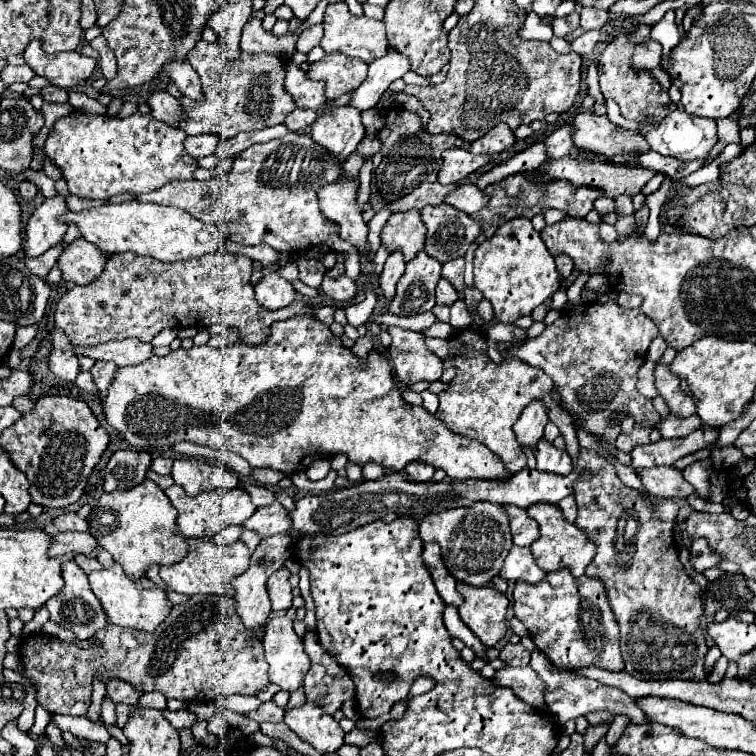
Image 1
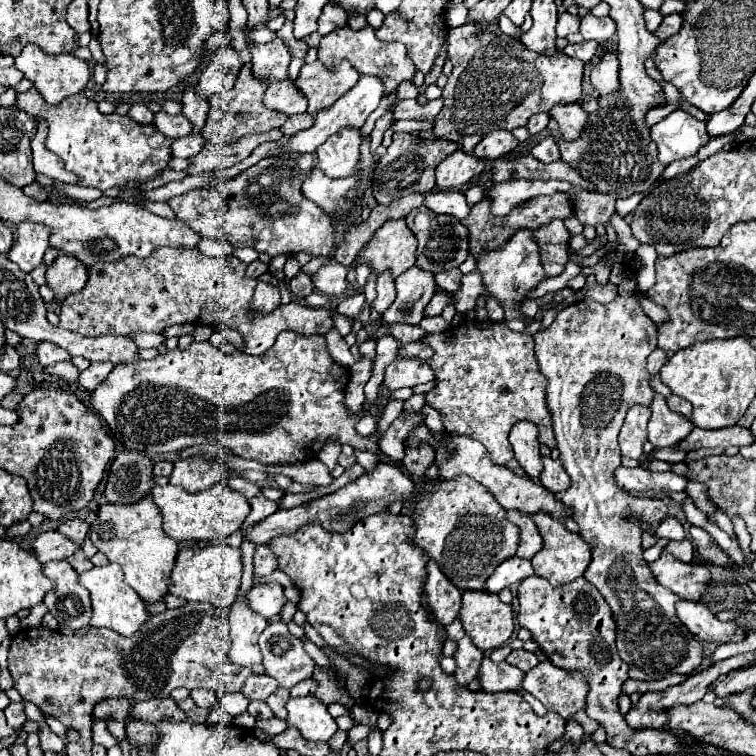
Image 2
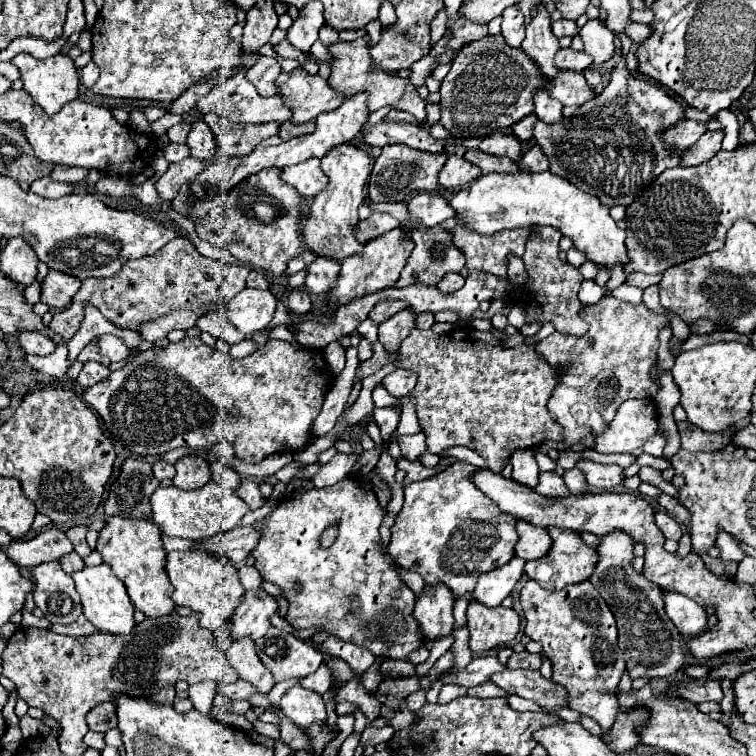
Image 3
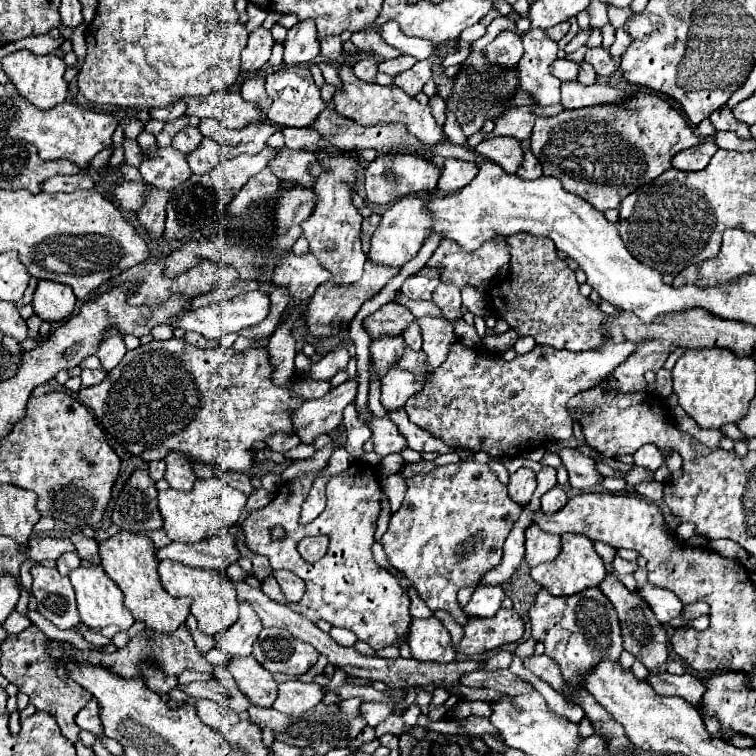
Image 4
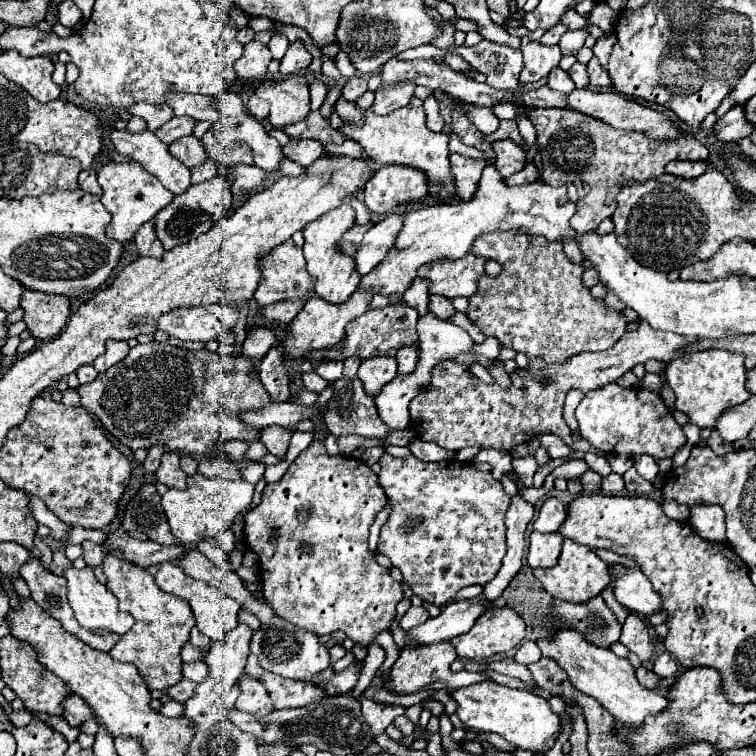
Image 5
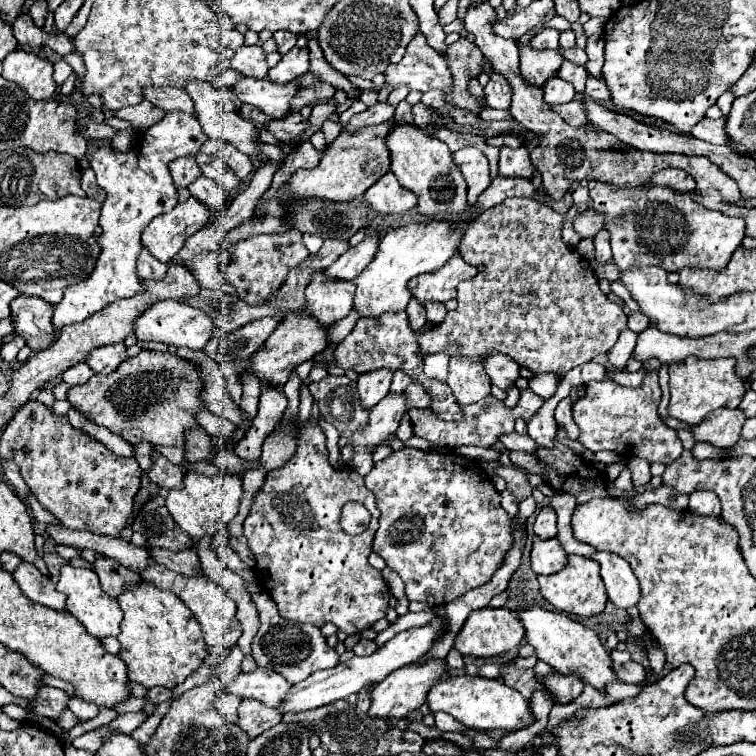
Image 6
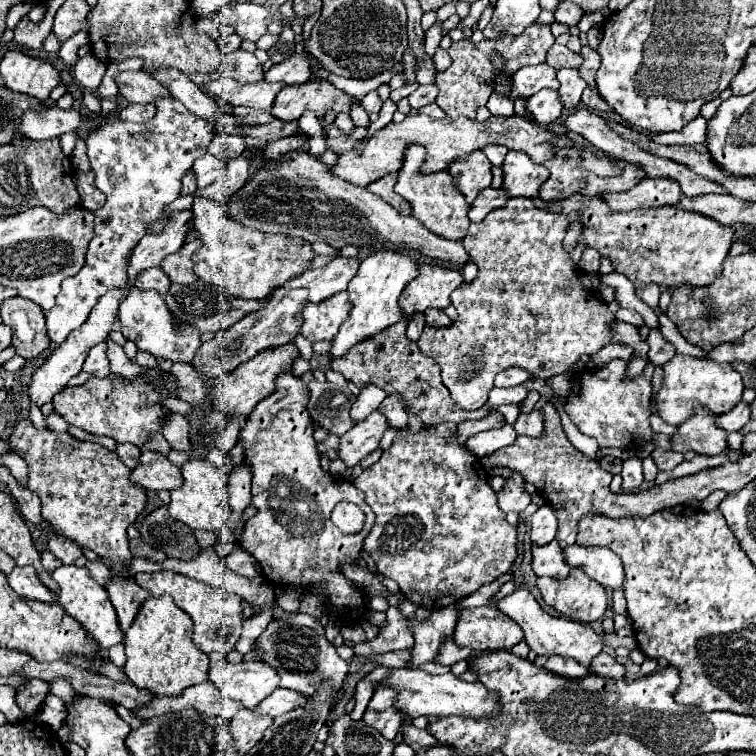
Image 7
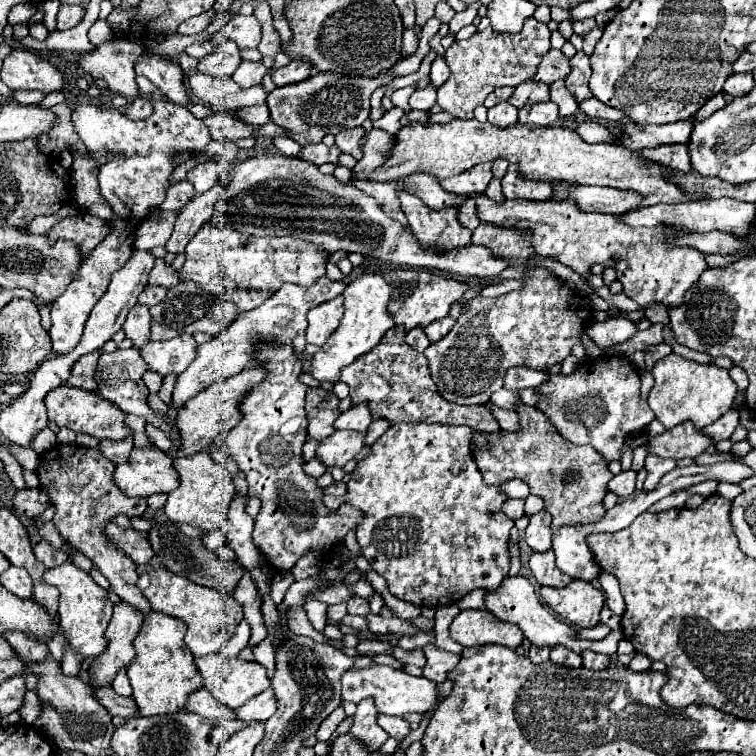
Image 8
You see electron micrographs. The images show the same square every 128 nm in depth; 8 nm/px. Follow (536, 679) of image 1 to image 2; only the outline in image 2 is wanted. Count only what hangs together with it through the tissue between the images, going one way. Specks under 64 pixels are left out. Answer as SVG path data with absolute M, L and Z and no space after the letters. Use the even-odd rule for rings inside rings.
M484 658L478 678L482 688L486 688L486 692L522 690L524 672L520 668L510 666L508 662L492 662L490 658Z

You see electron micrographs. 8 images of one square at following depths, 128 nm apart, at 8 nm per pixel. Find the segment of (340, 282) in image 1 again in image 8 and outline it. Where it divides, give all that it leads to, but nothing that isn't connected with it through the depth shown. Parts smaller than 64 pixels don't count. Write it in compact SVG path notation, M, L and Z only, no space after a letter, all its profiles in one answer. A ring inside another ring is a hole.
M212 220L202 224L198 234L188 242L184 254L186 254L186 262L184 262L182 270L180 270L182 280L194 280L206 292L214 292L214 294L226 296L228 300L232 300L240 308L240 312L260 306L284 282L292 282L292 284L300 284L300 286L312 284L316 278L324 276L324 264L328 260L328 252L318 250L310 242L294 240L294 238L244 236L244 234L240 234L236 230L230 230L230 228L218 228Z

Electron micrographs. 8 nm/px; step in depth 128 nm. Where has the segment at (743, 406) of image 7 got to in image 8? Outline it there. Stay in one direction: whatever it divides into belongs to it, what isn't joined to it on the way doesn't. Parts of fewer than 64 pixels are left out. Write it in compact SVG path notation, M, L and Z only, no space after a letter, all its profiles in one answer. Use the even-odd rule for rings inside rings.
M730 408L730 412L726 412L720 420L716 420L708 428L704 428L704 434L710 434L714 442L720 442L720 440L732 436L738 422L740 422L740 412L736 408Z

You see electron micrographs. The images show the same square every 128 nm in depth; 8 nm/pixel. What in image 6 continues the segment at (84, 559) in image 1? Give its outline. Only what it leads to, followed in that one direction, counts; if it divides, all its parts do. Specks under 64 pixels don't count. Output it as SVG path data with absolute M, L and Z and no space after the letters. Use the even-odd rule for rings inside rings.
M44 554L42 558L44 558L46 566L48 566L48 572L50 572L50 578L58 580L58 574L60 574L60 568L62 568L62 566L66 564L66 560L64 560L62 556L58 556L58 554Z

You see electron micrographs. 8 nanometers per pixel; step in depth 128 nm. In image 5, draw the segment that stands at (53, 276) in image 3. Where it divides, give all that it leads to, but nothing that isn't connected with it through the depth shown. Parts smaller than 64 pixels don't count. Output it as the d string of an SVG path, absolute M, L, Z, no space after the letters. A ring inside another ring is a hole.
M26 290L20 306L24 308L24 322L30 334L38 340L54 338L70 316L70 298L64 294L42 294Z

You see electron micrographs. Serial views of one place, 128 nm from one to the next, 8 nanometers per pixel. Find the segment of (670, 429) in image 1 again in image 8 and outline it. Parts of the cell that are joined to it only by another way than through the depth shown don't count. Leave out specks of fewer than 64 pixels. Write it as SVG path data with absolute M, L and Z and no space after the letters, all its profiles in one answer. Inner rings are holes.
M624 470L618 476L614 476L608 482L608 490L616 492L620 498L628 498L636 492L636 472L634 470Z

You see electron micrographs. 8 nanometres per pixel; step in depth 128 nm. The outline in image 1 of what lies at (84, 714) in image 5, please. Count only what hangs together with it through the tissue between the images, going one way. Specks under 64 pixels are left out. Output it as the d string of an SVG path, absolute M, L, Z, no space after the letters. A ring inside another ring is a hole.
M106 678L106 694L114 700L114 702L122 702L122 704L130 704L136 706L140 696L144 692L136 690L130 682L120 680L120 678Z

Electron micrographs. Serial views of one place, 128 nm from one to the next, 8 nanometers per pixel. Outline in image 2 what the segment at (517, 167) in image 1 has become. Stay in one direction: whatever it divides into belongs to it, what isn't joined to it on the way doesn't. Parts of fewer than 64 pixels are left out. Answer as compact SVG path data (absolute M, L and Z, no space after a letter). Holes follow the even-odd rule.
M486 182L486 184L474 184L474 186L470 186L470 188L466 190L466 198L468 198L468 204L470 204L470 206L474 206L476 202L480 202L480 200L484 198L488 184L492 184L492 182Z

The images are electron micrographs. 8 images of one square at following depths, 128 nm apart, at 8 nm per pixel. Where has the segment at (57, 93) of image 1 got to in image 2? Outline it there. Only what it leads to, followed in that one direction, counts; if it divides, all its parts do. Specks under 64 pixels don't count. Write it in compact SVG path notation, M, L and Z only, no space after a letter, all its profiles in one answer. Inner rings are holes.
M30 88L28 92L18 94L16 106L36 118L42 116L48 120L46 148L64 162L68 172L74 172L80 178L80 186L92 186L98 190L132 184L144 186L162 170L170 170L174 140L166 138L154 124L138 124L132 118L120 114L102 114L96 108L96 102L84 94L72 94L58 106L52 106L40 96L36 88Z

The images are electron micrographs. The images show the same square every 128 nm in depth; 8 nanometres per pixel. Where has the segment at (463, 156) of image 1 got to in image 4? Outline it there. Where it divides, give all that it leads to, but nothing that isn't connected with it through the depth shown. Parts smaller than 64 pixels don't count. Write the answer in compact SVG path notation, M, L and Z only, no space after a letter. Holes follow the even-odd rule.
M448 158L444 162L438 188L444 192L458 192L460 188L464 188L464 184L468 184L476 176L476 172L478 172L478 166L474 162Z

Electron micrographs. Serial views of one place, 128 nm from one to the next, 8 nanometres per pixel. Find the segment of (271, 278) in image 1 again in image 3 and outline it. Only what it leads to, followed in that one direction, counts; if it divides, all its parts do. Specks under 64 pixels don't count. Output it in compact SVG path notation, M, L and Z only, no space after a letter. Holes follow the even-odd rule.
M244 288L240 294L236 294L220 316L228 322L232 322L240 332L252 334L256 330L264 330L276 308L276 298L270 290L258 290L258 288Z

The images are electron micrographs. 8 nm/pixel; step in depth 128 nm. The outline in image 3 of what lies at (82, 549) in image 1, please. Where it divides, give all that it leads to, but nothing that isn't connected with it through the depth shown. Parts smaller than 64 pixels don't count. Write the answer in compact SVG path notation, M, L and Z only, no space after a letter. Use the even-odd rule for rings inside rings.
M50 528L42 530L36 538L32 540L16 540L8 548L4 548L6 554L18 564L18 566L38 566L42 562L50 560L60 560L64 554L72 552L72 542L62 530Z

